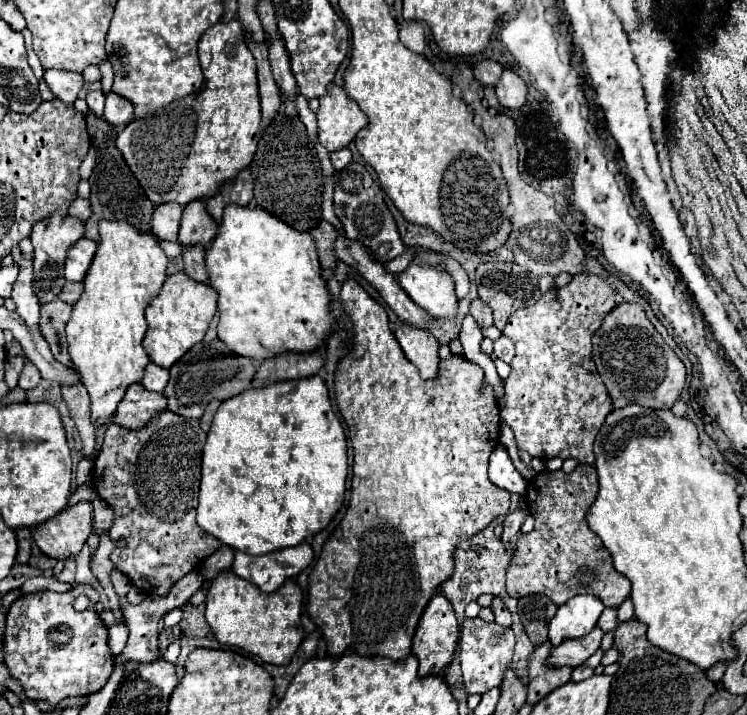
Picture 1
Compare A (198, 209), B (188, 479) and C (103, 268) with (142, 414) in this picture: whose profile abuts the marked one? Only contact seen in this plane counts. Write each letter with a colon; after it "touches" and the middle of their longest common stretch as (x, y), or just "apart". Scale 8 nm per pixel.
A: apart
B: touches (138, 429)
C: touches (122, 399)

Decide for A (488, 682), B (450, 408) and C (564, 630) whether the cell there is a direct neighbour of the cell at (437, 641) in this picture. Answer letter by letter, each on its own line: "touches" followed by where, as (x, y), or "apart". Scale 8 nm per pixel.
A: touches (459, 637)
B: touches (418, 621)
C: apart

